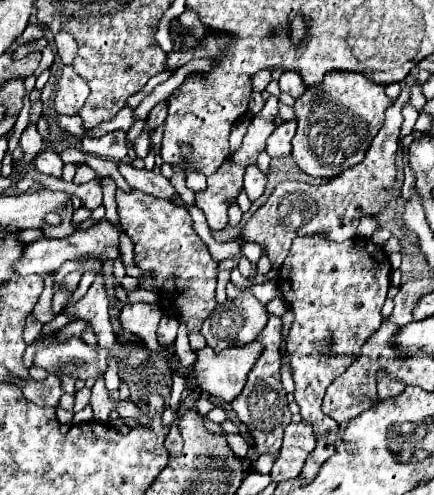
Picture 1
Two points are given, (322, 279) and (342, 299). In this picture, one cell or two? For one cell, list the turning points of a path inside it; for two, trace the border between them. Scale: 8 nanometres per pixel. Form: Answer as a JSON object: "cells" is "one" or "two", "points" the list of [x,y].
{"cells":"one","points":[[334,296]]}

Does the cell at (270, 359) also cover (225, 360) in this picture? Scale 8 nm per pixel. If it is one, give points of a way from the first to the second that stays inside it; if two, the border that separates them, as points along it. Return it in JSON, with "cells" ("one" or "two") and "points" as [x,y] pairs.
{"cells":"two","points":[[229,406],[244,390],[249,372],[254,368],[262,354],[263,345],[257,340]]}

